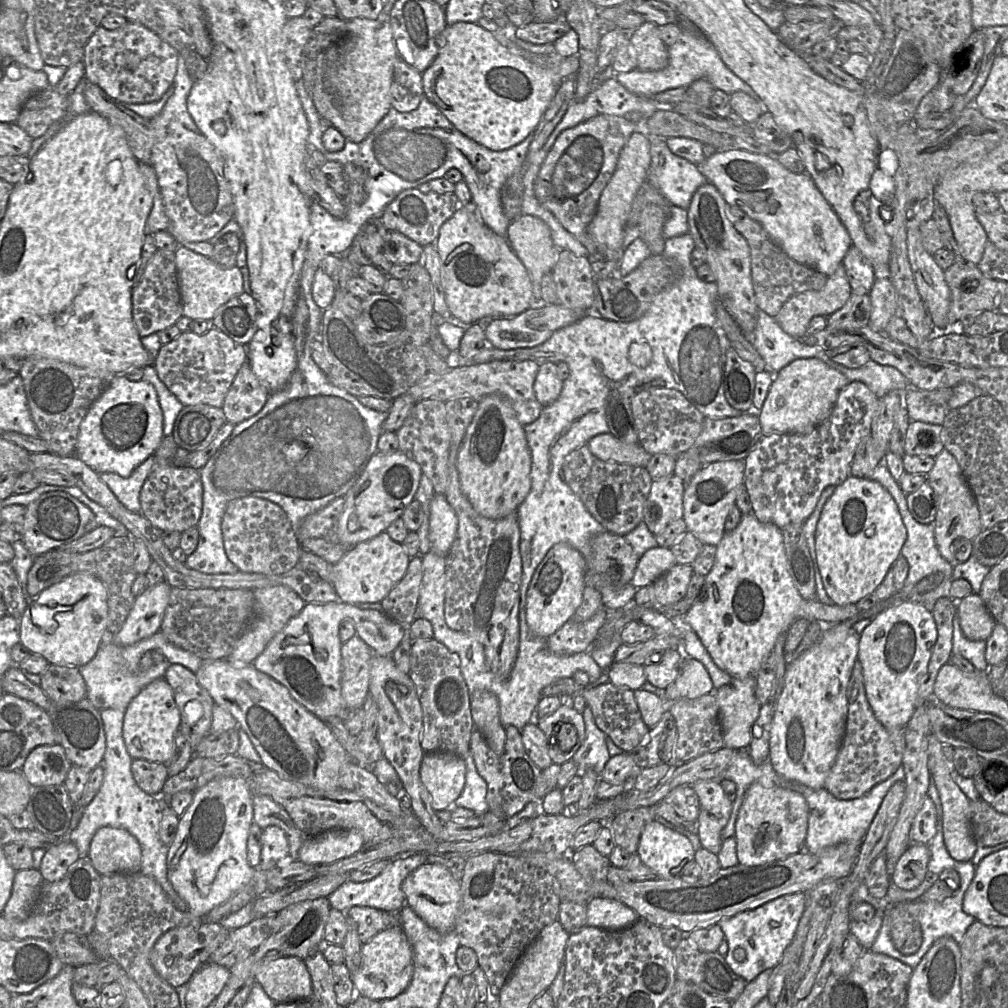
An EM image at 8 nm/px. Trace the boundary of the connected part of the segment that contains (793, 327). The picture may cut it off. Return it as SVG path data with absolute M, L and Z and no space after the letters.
M843 262L836 271L828 276L825 286L818 291L805 291L789 298L774 317L784 332L796 339L803 339L807 335L807 328L812 318L816 316L829 317L840 310L852 294Z

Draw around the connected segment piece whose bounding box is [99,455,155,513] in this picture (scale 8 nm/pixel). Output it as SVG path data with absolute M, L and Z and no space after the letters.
M149 456L127 478L113 472L101 473L99 476L129 511L141 513L140 491L150 474L154 462L154 456Z

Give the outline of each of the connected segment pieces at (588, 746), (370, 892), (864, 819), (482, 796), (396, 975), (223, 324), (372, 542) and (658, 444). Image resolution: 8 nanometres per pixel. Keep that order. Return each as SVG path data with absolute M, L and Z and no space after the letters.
M588 706L582 715L586 738L572 760L578 766L579 771L593 769L601 775L607 761L611 758L606 744L607 735L597 727L592 710Z
M413 854L409 857L392 859L379 875L368 881L353 882L348 880L327 897L331 908L343 913L346 913L354 906L366 906L388 912L398 912L406 905L406 897L401 889L402 882L411 872L427 862L427 855Z
M902 765L885 781L877 784L865 795L851 800L841 800L834 797L825 788L813 789L796 781L783 779L782 787L802 794L808 804L808 829L804 850L816 853L828 846L854 840L863 841L867 831L877 814L885 796L897 781L904 781L905 774Z
M472 754L464 756L463 759L466 763L465 785L462 793L452 805L470 809L475 812L476 816L483 816L489 811L486 801L487 783L478 774Z
M394 926L376 934L361 947L361 964L351 973L357 995L371 1000L392 999L401 994L410 984L414 972L413 951L400 926Z
M242 292L217 309L211 326L246 347L257 331L255 325L257 313L258 307L254 298Z
M384 531L348 549L346 554L332 565L330 583L342 602L353 605L381 602L404 577L409 561L410 557L402 543L393 541Z
M658 386L638 391L631 398L631 409L639 443L650 455L666 453L678 457L694 445L706 419L681 392Z

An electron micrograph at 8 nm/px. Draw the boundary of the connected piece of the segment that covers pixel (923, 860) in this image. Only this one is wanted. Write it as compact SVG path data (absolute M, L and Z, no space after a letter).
M926 844L910 846L898 860L892 879L903 890L917 888L925 879L931 857Z

